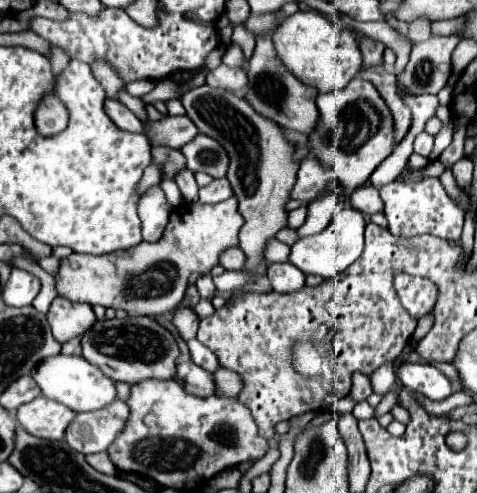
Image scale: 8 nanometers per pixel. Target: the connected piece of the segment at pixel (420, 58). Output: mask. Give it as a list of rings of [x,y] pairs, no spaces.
[[[431,36],[425,42],[413,44],[397,86],[409,96],[437,94],[451,76],[451,52],[457,44],[453,36]]]

